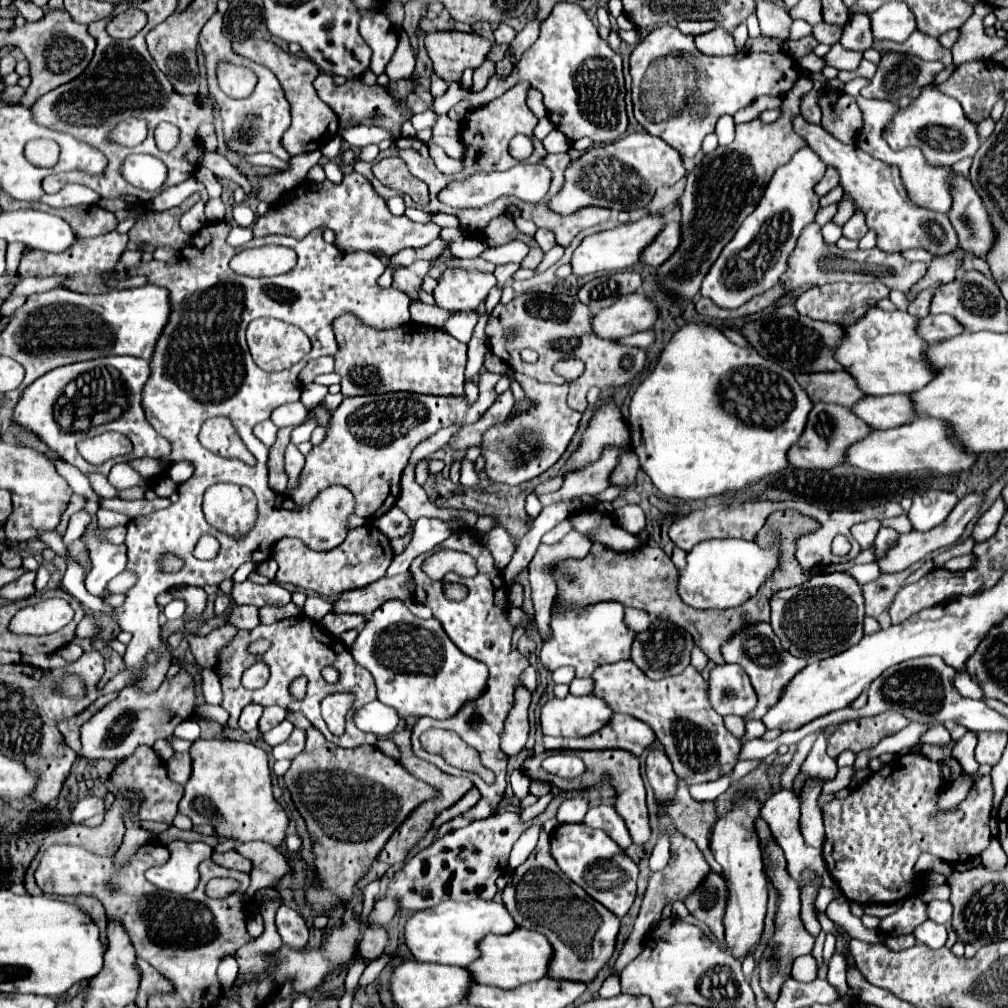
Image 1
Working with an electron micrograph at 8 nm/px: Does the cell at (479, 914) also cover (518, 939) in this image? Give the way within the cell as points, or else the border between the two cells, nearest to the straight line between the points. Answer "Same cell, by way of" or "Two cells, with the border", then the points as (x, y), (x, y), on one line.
Two cells, with the border (467, 967), (480, 956), (478, 943), (487, 934), (507, 935), (513, 932), (516, 927)

